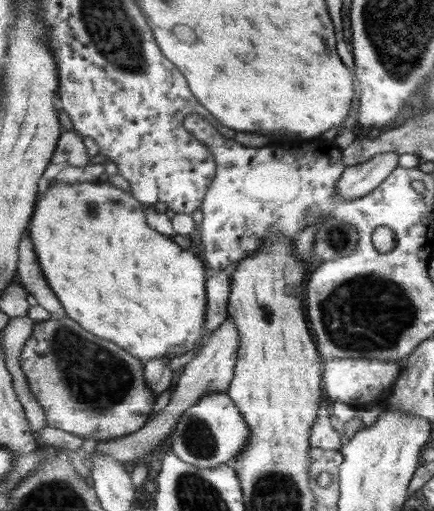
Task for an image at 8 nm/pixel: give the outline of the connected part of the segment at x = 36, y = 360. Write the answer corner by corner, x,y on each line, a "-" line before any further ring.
68,317
36,322
31,336
21,351
22,371
28,380
30,392
46,414
47,425
98,442
115,440
134,433
151,416
157,397
144,383
142,363
128,351
116,347
114,343
96,339
92,333
84,331
76,321

